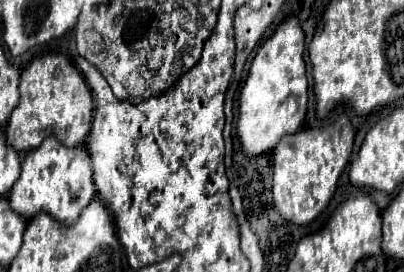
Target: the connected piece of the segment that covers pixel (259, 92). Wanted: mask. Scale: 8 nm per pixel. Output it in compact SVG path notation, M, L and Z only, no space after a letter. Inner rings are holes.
M297 17L281 23L257 51L247 81L241 89L237 121L237 137L249 157L271 153L285 135L301 129L307 111L307 75L303 51L305 37Z

